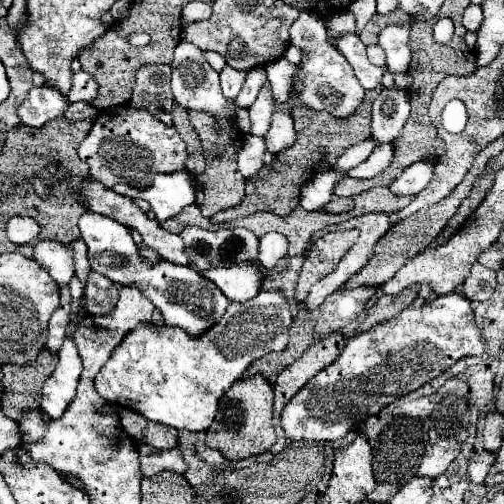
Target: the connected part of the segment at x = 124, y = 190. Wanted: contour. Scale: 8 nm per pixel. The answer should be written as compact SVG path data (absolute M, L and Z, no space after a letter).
M187 171L157 173L153 183L143 189L117 184L113 190L129 199L145 199L159 223L177 215L185 205L195 203L195 179Z

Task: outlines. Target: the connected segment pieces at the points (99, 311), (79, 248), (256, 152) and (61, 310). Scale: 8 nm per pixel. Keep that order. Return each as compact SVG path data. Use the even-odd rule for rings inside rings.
M93 273L87 287L85 287L85 309L89 315L107 315L115 309L119 299L119 287L103 277Z
M77 239L77 241L73 241L73 251L75 251L75 273L81 279L81 283L85 285L87 277L91 273L89 259L87 259L87 247L85 247L85 243L81 239Z
M247 135L245 145L239 151L239 171L245 179L255 175L263 167L263 153L265 153L265 139Z
M61 287L61 305L57 307L55 315L49 319L49 339L47 339L47 349L51 349L53 353L59 351L63 339L65 339L65 331L71 319L71 293L69 287Z

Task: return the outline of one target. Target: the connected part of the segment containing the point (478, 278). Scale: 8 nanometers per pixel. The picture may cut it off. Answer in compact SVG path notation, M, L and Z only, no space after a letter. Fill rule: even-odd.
M475 263L471 267L469 277L463 283L463 295L469 301L487 301L493 291L497 289L497 279L495 279L495 271L487 269L479 263Z

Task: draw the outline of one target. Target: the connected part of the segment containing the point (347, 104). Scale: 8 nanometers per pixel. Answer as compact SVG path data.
M303 11L291 25L289 33L291 33L291 43L299 47L303 53L303 59L297 65L297 73L293 77L293 89L289 93L289 101L293 101L295 97L297 103L313 107L313 111L329 111L331 115L337 117L351 115L355 107L361 103L365 89L355 77L349 61L329 43L325 23L315 13Z

